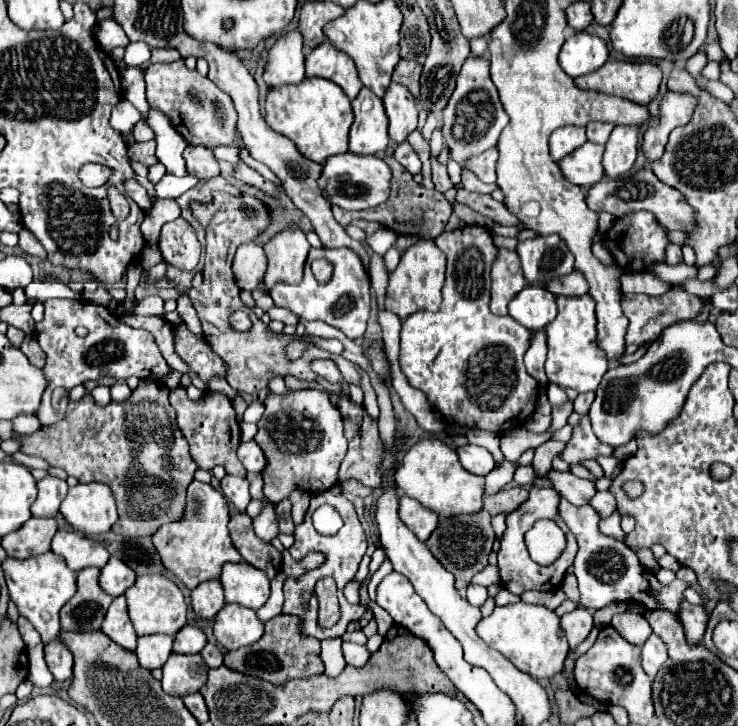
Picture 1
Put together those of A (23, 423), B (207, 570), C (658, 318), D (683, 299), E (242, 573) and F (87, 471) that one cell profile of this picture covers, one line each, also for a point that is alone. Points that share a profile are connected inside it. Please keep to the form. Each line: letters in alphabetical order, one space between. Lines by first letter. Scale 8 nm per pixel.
A
B
C D
E
F

